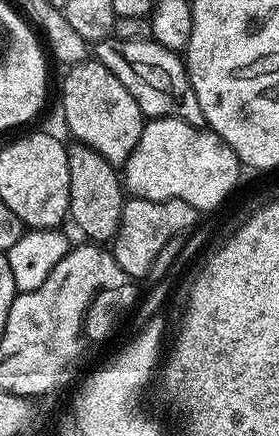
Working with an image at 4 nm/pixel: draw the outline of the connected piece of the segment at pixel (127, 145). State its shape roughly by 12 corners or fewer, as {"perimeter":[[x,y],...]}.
{"perimeter":[[97,59],[62,85],[77,143],[122,165],[146,116]]}

